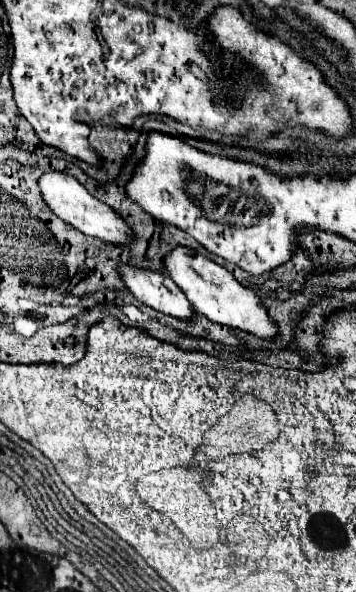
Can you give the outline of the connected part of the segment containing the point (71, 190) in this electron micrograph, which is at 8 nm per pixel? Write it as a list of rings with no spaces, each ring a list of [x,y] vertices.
[[[49,171],[39,179],[39,189],[43,193],[45,203],[49,203],[49,209],[57,217],[61,217],[65,223],[69,223],[77,231],[81,231],[83,235],[101,239],[103,243],[117,245],[117,247],[127,245],[129,237],[133,237],[131,227],[125,223],[125,219],[119,213],[115,213],[107,203],[95,199],[75,177],[59,173],[59,171]]]

